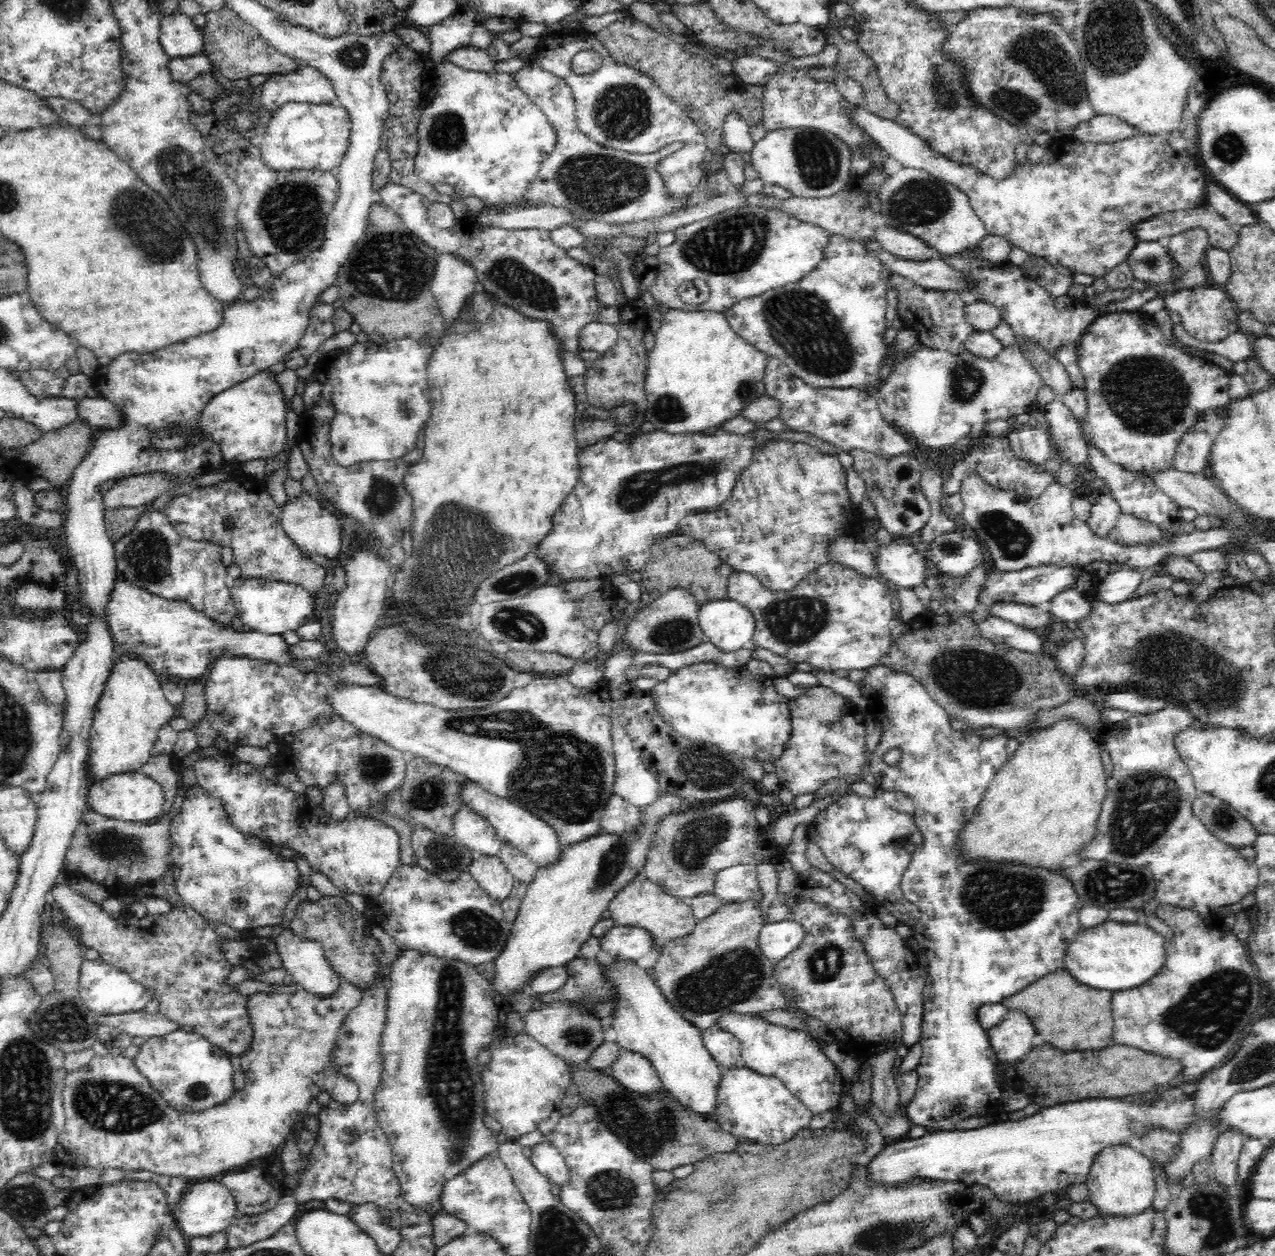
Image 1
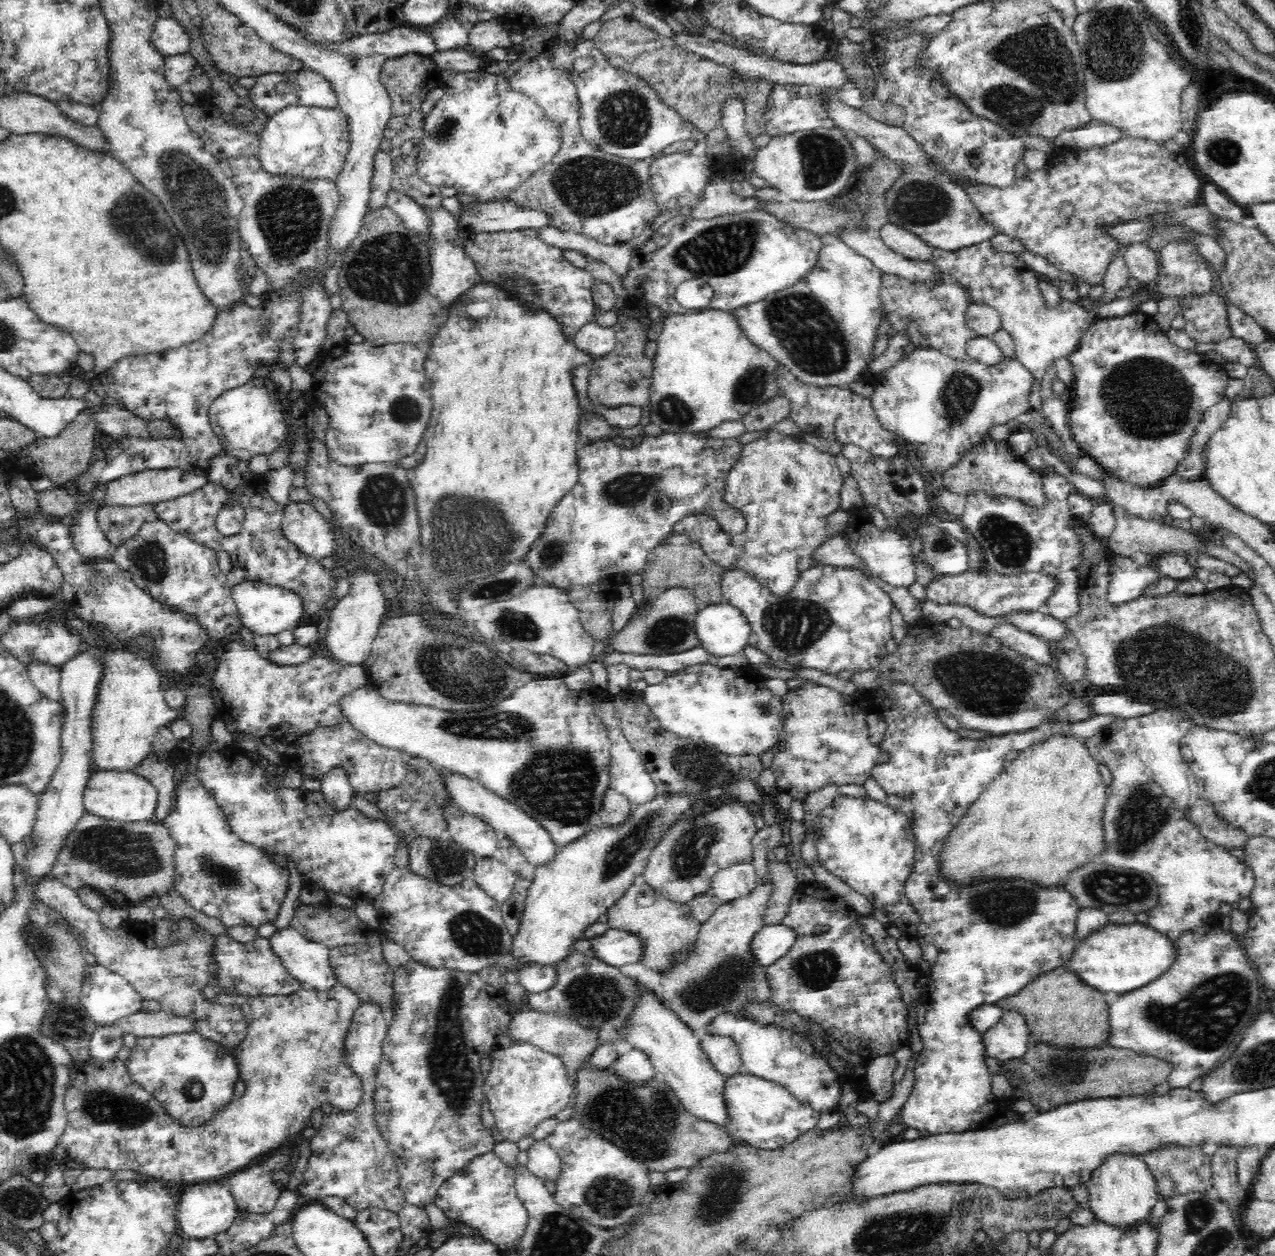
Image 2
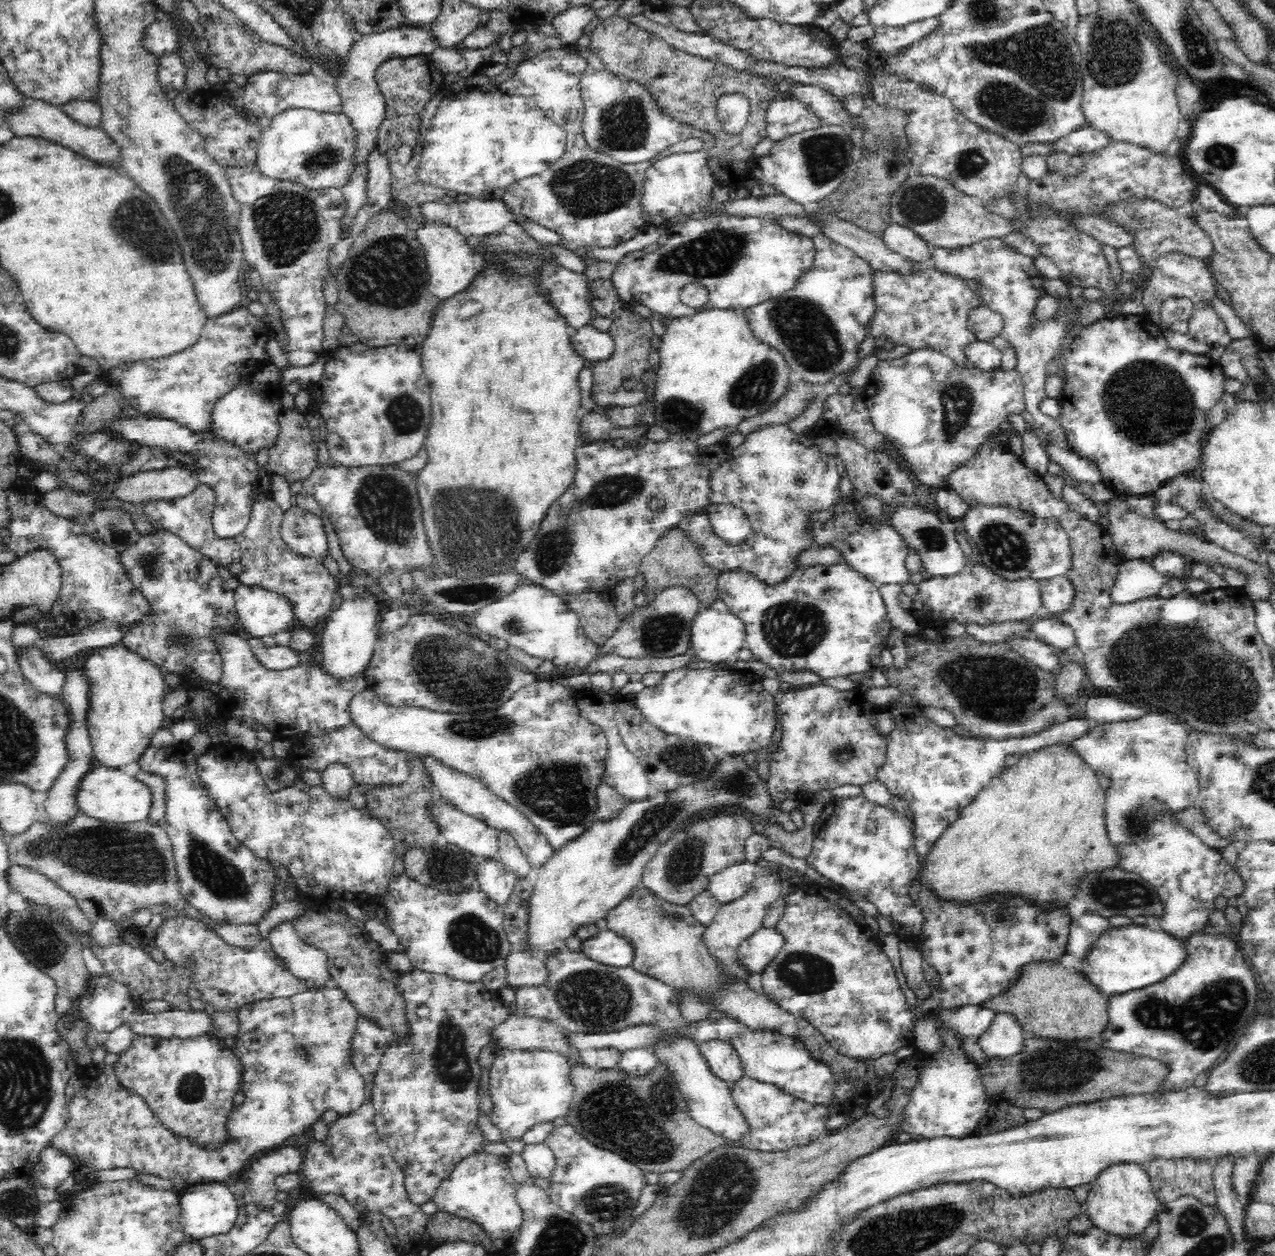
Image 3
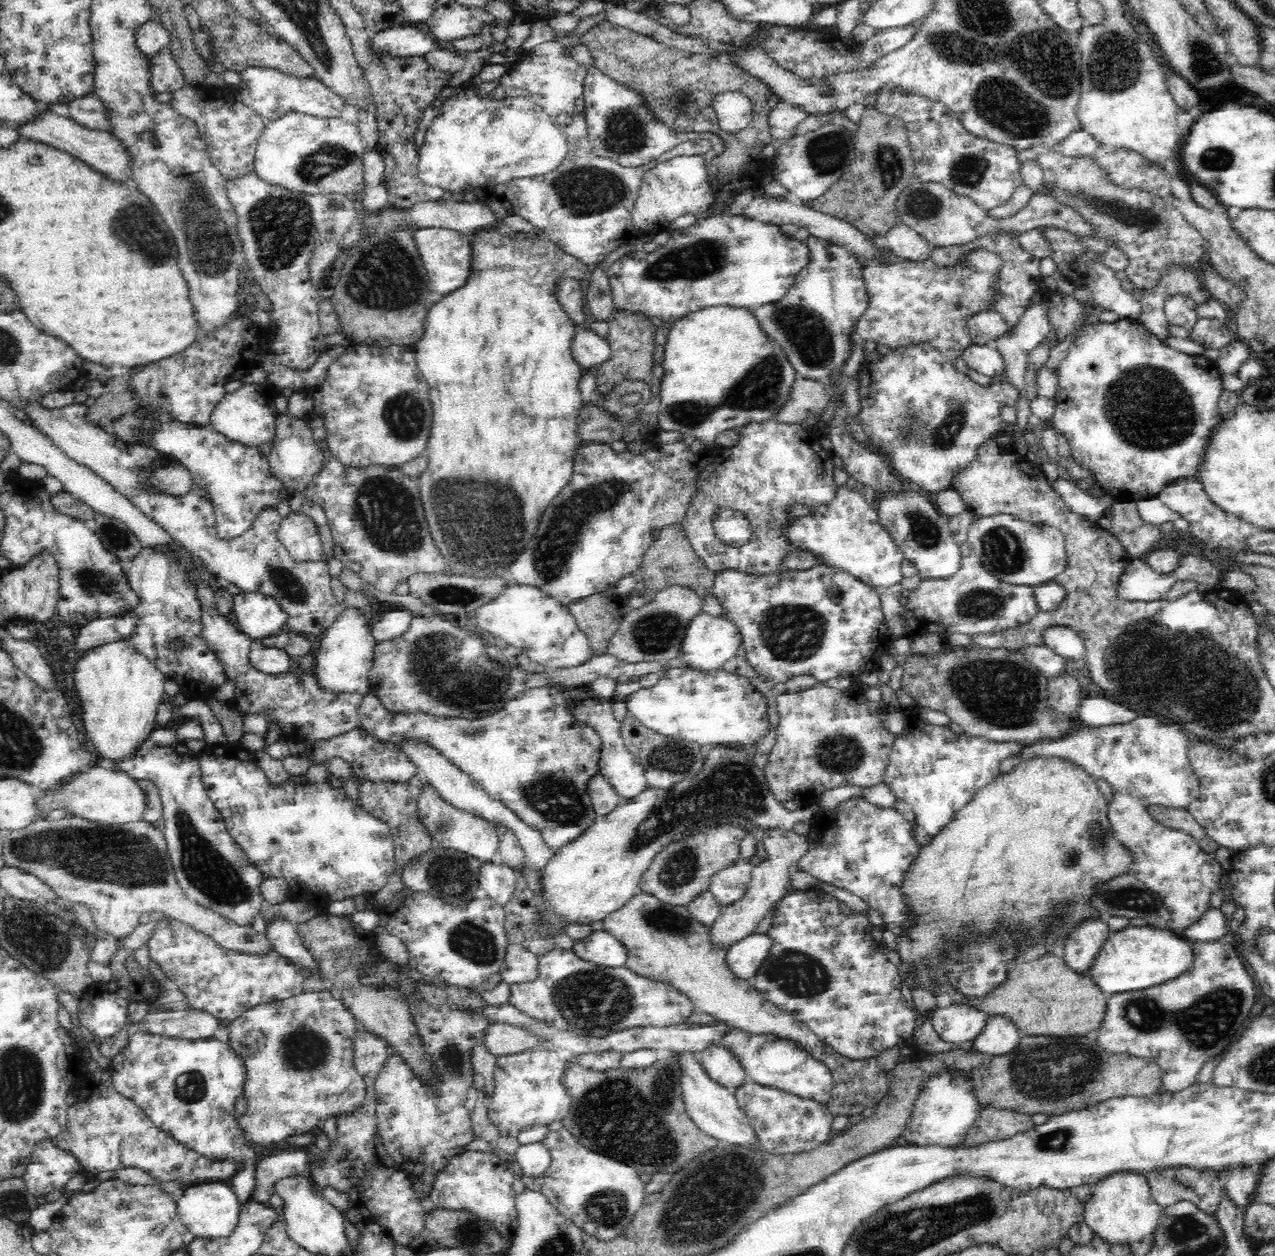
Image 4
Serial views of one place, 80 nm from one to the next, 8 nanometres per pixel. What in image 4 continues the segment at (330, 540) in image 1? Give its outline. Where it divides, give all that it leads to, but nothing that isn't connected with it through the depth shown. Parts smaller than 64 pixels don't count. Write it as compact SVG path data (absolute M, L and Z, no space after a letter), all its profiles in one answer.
M290 511L282 517L277 537L291 558L299 562L324 561L324 546L316 522L302 512Z

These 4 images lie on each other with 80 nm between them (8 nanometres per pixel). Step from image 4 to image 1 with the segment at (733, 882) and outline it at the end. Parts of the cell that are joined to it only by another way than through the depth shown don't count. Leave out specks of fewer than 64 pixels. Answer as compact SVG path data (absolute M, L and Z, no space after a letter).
M736 865L721 870L715 877L712 893L723 903L734 901L756 901L764 896L764 889L758 881L757 868L752 865Z

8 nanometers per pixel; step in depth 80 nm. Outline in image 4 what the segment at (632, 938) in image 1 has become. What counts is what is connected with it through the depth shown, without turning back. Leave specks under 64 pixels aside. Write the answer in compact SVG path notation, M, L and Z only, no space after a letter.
M604 929L594 931L584 940L576 940L572 950L576 955L580 955L580 958L600 966L620 968L626 965L628 960L626 945Z

